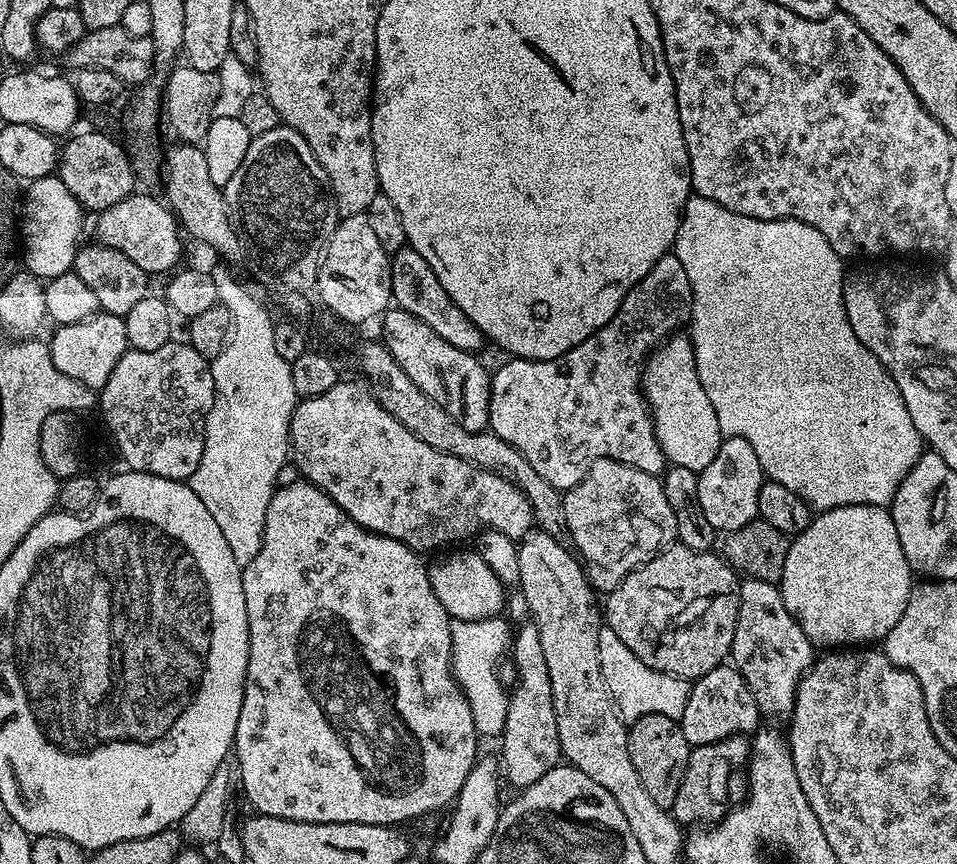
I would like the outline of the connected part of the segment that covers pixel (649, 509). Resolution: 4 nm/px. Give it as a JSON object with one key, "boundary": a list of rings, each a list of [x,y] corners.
{"boundary":[[[610,458],[595,460],[590,470],[573,488],[563,493],[564,527],[567,539],[572,539],[571,547],[597,593],[607,594],[657,552],[669,547],[676,540],[676,519],[670,502],[666,502],[661,477],[651,476],[629,464],[623,464]]]}

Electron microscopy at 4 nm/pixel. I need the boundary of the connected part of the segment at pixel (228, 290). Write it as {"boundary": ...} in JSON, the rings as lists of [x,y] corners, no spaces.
{"boundary":[[[213,267],[211,274],[217,283],[219,304],[226,306],[232,315],[232,335],[228,338],[228,345],[211,361],[216,391],[214,406],[204,427],[202,462],[198,462],[198,470],[194,470],[190,483],[194,494],[202,498],[202,506],[206,506],[214,522],[218,522],[230,550],[234,550],[234,562],[243,566],[254,562],[254,554],[258,554],[262,546],[266,508],[270,506],[270,498],[281,479],[279,476],[284,468],[284,459],[287,461],[290,456],[288,427],[298,397],[294,390],[292,366],[286,362],[286,358],[279,356],[274,346],[274,316],[232,277],[230,269]]]}

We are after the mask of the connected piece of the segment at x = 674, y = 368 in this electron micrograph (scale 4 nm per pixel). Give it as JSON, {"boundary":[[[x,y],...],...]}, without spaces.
{"boundary":[[[673,334],[644,361],[642,373],[642,391],[648,402],[648,410],[652,414],[652,425],[658,438],[658,446],[662,446],[662,454],[669,465],[685,468],[699,474],[714,462],[714,454],[718,454],[722,433],[718,426],[718,414],[714,414],[714,406],[710,406],[710,398],[706,398],[706,390],[702,390],[702,382],[698,378],[696,359],[692,353],[692,341],[687,335]]]}

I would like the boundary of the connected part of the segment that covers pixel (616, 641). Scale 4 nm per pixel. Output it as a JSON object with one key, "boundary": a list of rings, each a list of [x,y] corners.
{"boundary":[[[606,626],[600,629],[600,654],[606,686],[616,699],[616,707],[620,709],[620,717],[625,722],[637,720],[646,714],[666,714],[666,718],[679,721],[682,710],[686,710],[689,681],[646,666],[646,662],[642,662],[642,658],[638,658],[638,654],[634,654],[634,650],[630,650],[630,646],[626,646],[622,638],[618,638],[618,634]]]}

